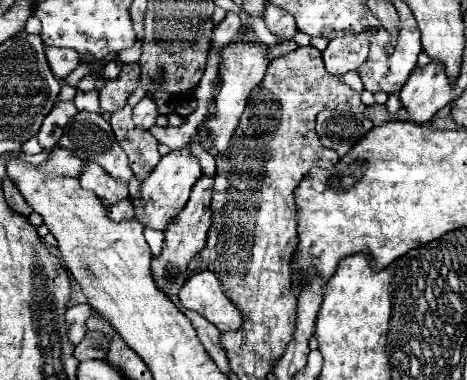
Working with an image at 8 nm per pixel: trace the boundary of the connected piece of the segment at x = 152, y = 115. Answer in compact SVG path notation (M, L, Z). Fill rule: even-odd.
M148 90L144 94L144 98L134 106L134 122L140 128L152 128L156 124L158 118L158 106L154 102L154 92L156 90Z

